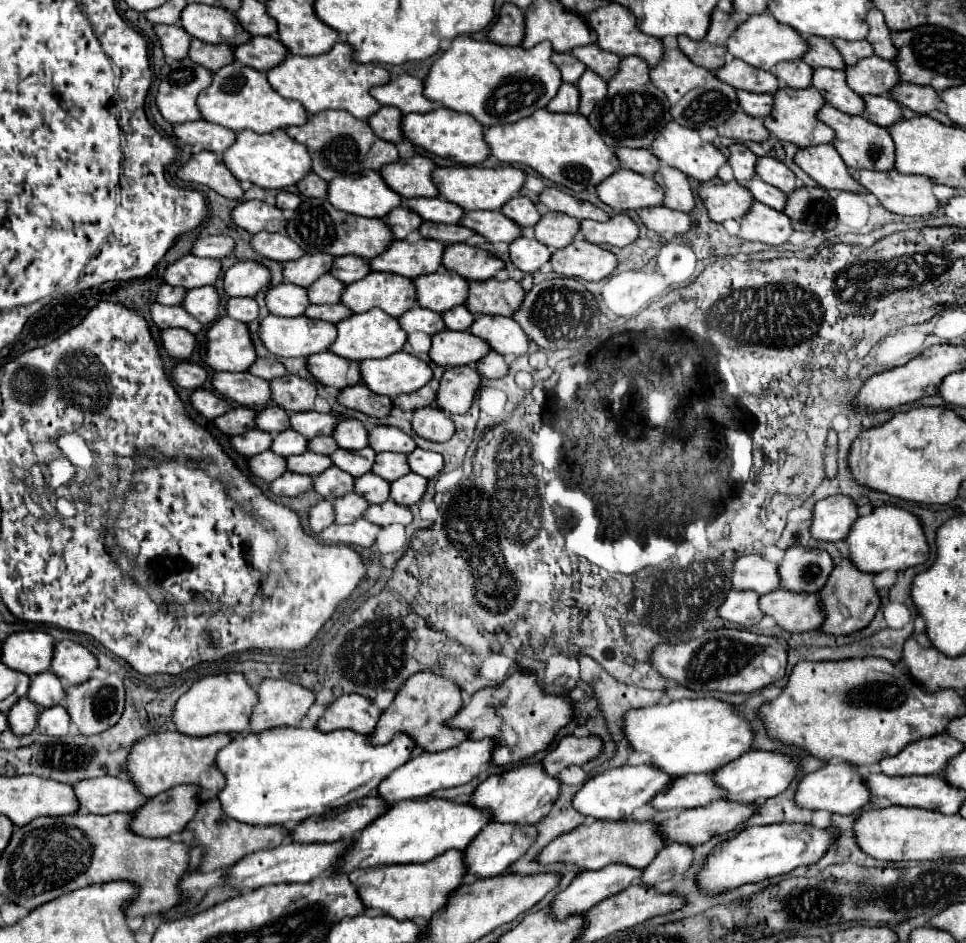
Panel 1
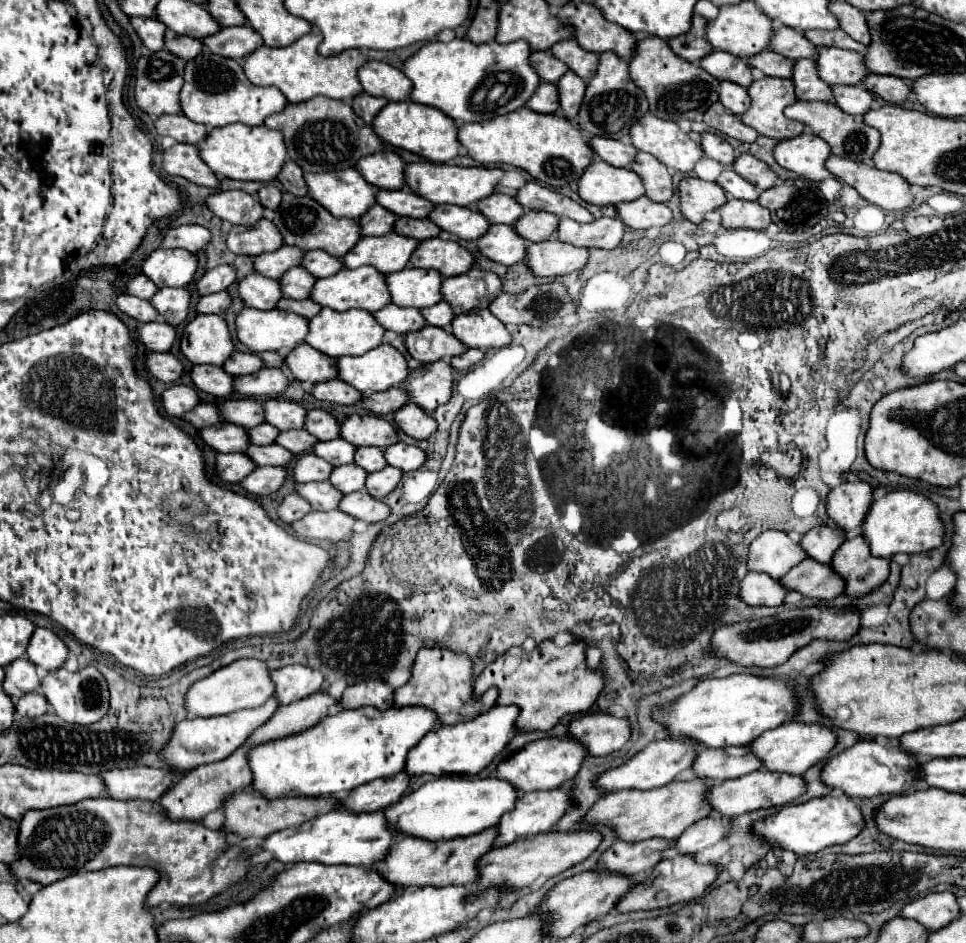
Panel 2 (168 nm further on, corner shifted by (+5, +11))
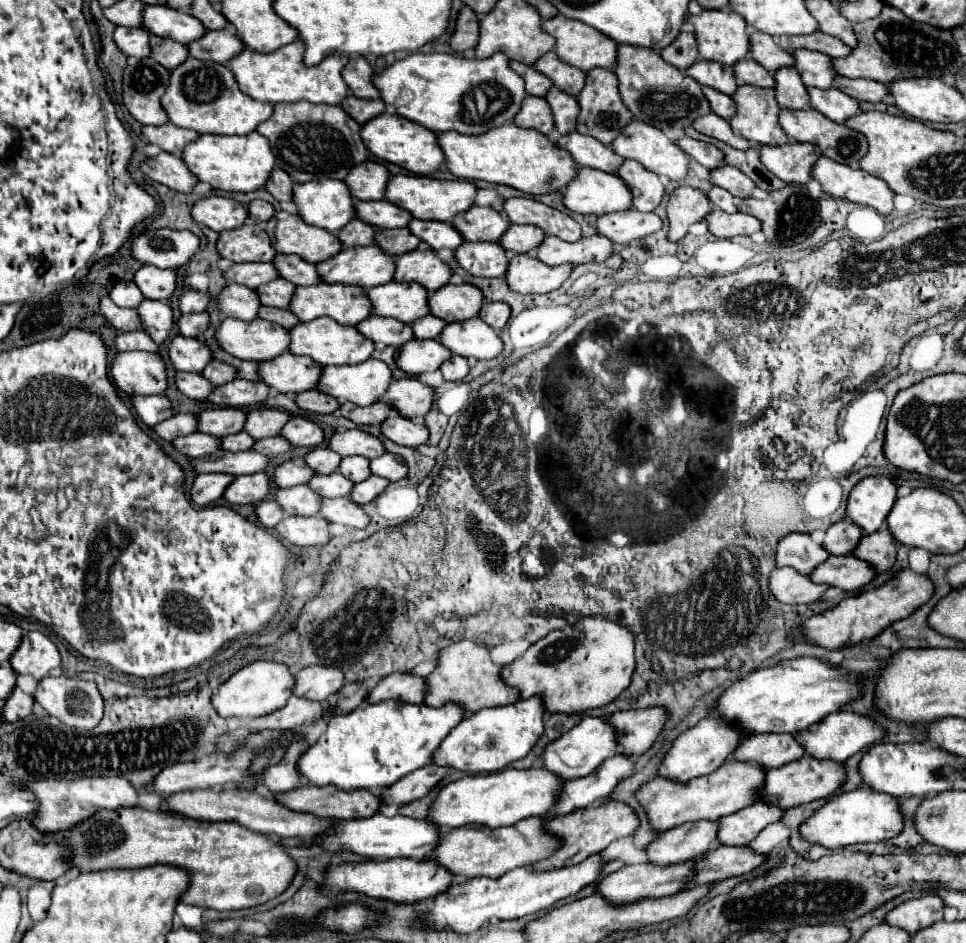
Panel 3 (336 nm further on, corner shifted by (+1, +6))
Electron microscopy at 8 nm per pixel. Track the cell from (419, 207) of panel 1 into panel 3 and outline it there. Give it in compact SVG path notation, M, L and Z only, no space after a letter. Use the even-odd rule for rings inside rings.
M355 201L357 217L359 221L365 221L367 225L373 225L377 229L395 229L395 227L407 227L411 221L409 213L403 209L397 209L389 201Z

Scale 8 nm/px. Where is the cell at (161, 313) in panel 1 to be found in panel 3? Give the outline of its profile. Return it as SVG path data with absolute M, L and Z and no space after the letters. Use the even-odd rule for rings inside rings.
M101 297L99 311L109 321L109 325L113 325L117 331L137 331L137 329L141 329L141 321L139 321L137 311L117 307L109 297Z

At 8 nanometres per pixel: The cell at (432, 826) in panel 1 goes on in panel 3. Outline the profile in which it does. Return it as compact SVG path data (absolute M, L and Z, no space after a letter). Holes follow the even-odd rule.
M507 767L489 775L469 775L461 781L449 783L439 791L439 797L433 801L429 811L429 821L445 829L457 829L469 823L481 823L491 829L503 825L515 825L521 819L533 815L547 815L557 803L557 795L565 779L551 773L545 767L531 769L513 769Z

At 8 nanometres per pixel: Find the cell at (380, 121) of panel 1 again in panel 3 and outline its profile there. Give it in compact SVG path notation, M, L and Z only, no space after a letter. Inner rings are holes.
M347 95L343 101L341 101L341 107L345 109L345 113L349 113L349 117L353 117L359 125L367 123L369 119L381 115L385 111L385 105L381 99L373 99L373 101L367 101L367 99L359 99L355 95Z

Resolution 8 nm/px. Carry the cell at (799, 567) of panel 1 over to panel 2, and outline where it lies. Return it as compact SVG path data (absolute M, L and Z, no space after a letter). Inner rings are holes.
M817 526L803 534L799 544L809 558L817 560L819 564L831 564L835 550L843 544L843 532L835 526Z

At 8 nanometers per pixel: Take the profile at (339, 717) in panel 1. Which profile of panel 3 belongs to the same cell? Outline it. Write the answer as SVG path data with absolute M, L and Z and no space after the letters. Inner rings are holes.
M393 673L379 681L379 685L369 693L367 703L379 703L389 699L401 699L407 703L421 703L425 699L425 679L411 673Z

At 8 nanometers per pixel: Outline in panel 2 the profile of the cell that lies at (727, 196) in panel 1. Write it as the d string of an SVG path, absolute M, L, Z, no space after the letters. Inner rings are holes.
M691 176L679 182L679 196L681 212L691 222L701 222L707 212L713 212L727 202L727 196L721 192L719 184Z

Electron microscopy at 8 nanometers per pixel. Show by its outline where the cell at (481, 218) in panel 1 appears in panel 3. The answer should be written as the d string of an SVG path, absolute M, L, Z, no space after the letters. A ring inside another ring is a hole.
M411 219L407 229L419 237L421 241L425 241L433 251L439 251L443 247L447 249L455 249L463 243L461 235L449 225L449 223L441 223L441 221L421 221L421 219Z

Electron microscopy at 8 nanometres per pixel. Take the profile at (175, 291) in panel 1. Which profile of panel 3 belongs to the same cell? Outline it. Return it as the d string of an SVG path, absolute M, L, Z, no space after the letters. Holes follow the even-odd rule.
M121 281L117 283L111 291L109 291L109 299L115 303L115 305L121 305L121 307L131 307L135 309L145 297L141 295L141 291L137 289L137 285L133 281Z

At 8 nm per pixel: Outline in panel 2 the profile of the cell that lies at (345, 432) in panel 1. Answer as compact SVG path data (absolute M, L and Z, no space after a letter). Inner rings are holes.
M311 410L307 412L307 422L305 428L317 436L317 440L333 440L339 438L341 434L341 426L337 422L337 418L333 414L329 414L327 410Z

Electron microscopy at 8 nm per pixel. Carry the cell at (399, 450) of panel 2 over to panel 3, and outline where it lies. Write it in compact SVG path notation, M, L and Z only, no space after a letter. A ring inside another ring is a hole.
M383 453L381 457L371 459L369 469L373 475L389 479L389 481L399 481L407 475L407 465L403 463L403 459L391 453Z

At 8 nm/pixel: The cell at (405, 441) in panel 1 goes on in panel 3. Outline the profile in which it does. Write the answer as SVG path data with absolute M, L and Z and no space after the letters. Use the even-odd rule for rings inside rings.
M349 429L345 433L335 433L329 439L329 449L333 449L335 453L339 453L341 457L349 457L349 455L361 455L367 459L375 459L379 455L385 453L383 443L359 429Z

